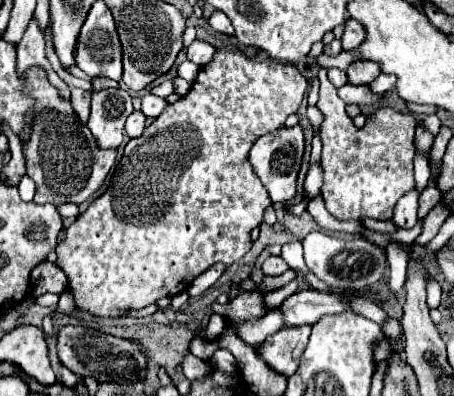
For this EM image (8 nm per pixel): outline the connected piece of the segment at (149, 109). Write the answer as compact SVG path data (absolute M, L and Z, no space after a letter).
M148 93L148 95L142 97L142 113L146 117L154 117L156 119L164 111L166 105L168 103L166 103L164 97L158 97L158 95L152 95L152 93Z

